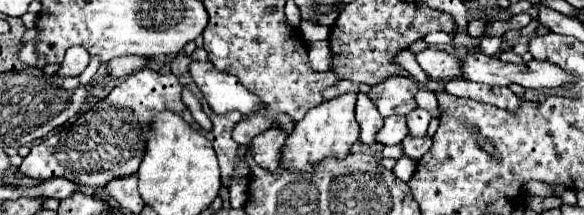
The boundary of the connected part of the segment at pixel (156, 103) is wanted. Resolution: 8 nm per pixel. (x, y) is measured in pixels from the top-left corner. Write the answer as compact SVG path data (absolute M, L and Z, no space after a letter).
M150 68L138 70L118 84L104 100L96 102L94 108L84 112L74 124L34 144L30 154L22 160L20 172L42 180L66 178L92 188L104 188L116 178L136 174L146 152L152 120L160 112L170 110L182 116L188 124L194 124L190 110L182 102L182 90L184 86L174 74L158 74Z

